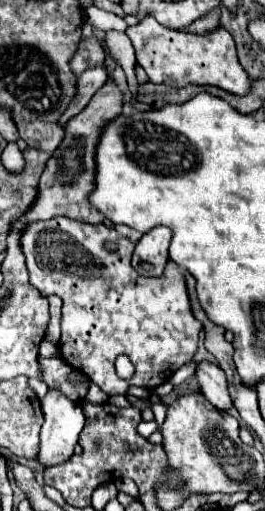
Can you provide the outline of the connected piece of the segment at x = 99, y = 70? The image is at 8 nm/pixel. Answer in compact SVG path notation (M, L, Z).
M105 64L101 66L95 66L95 68L89 68L87 72L83 72L79 76L79 82L77 82L77 96L75 100L71 102L71 106L67 108L67 112L59 118L61 124L67 124L73 116L77 116L87 104L89 100L93 98L93 94L107 82L107 68Z

